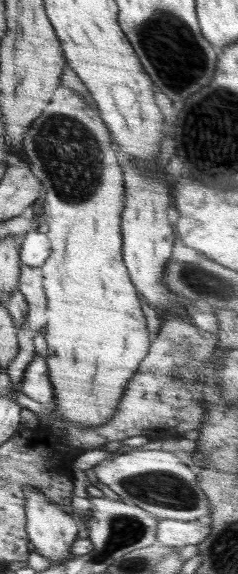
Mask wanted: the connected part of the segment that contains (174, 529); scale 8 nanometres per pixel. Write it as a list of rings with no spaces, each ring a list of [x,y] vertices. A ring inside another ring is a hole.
[[[162,519],[157,523],[155,539],[167,548],[182,548],[187,545],[198,545],[210,534],[211,527],[207,520],[177,521]]]

